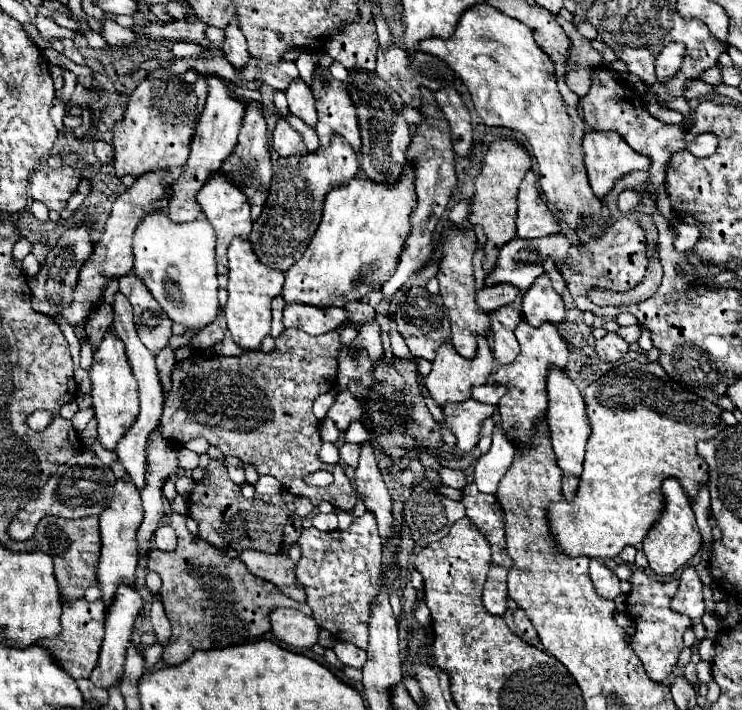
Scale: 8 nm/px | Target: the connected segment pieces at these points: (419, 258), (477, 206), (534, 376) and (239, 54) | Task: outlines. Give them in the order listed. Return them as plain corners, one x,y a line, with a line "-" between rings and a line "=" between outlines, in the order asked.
422,90
422,110
420,110
426,120
416,126
416,134
412,136
412,144
408,148
408,160
414,162
414,186
416,186
416,212
412,214
412,234
404,244
404,250
398,260
396,274
382,286
384,296
394,296
396,290
422,266
428,264
432,258
432,240
436,226
452,198
452,192
458,184
456,170
454,170
454,150
452,150
452,138
450,138
450,128
448,120
444,118
440,106
436,104
436,98
430,90
=
502,138
490,144
486,160
484,160
484,168
476,178
476,194
474,194
472,212
470,212
470,224
482,226
486,234
486,244
484,244
486,274
490,274
496,268
500,248
512,238
516,238
516,208
518,208
516,196
518,196
518,186
530,168
532,168
532,160
518,142
=
520,320
520,326
516,328
516,338
520,342
522,352
518,354
518,358
512,364
498,368
498,372
494,374
494,382
496,384
504,382
504,386
508,386
508,394
498,404
502,430
516,448
524,448
524,446
532,444
532,434
534,434
532,430
534,430
536,422
546,416
548,370
550,370
550,366
556,366
560,370
566,368
568,348
566,348
566,342
560,338
556,326
552,326
552,324
532,328
524,320
=
232,22
228,28
226,28
226,40
224,40
224,56
226,60
236,68
236,70
244,70
246,68
246,62
250,58
248,54
248,44
246,44
246,38
244,34
240,32
238,24

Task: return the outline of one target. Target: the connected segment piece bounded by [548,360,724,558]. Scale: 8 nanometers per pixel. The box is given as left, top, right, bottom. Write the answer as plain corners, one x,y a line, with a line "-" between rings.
624,362
594,384
586,388
584,394
592,434
586,446
584,472
580,478
578,492
572,502
556,502
548,508
550,528
558,546
570,556
588,556
588,558
614,558
622,552
624,546
640,544
652,526
658,522
664,510
664,494
660,490
666,478
676,478
684,488
690,500
696,500
696,494
702,486
708,484
708,466
704,458
698,456
696,444
700,440
712,440
722,428
722,408
716,404
686,392
676,390
676,384
664,374
658,362

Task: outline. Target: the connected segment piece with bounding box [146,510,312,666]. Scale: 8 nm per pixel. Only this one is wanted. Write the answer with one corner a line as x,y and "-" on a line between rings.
170,514
170,524
178,534
178,546
172,552
150,550
146,568
162,578
160,600
172,624
170,644
164,648
164,664
182,664
196,650
226,648
244,644
270,632
270,612
286,606
310,614
308,604
300,604
284,596
272,582
262,580
246,570
238,558
230,558
224,550
210,546
200,536
192,536
186,528
186,514

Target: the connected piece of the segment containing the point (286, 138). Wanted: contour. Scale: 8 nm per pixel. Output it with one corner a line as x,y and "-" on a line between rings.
282,118
276,122
276,128
272,132
272,146
278,152
278,156
288,158
288,156
304,156
308,150
302,142
302,136
290,126
286,124

